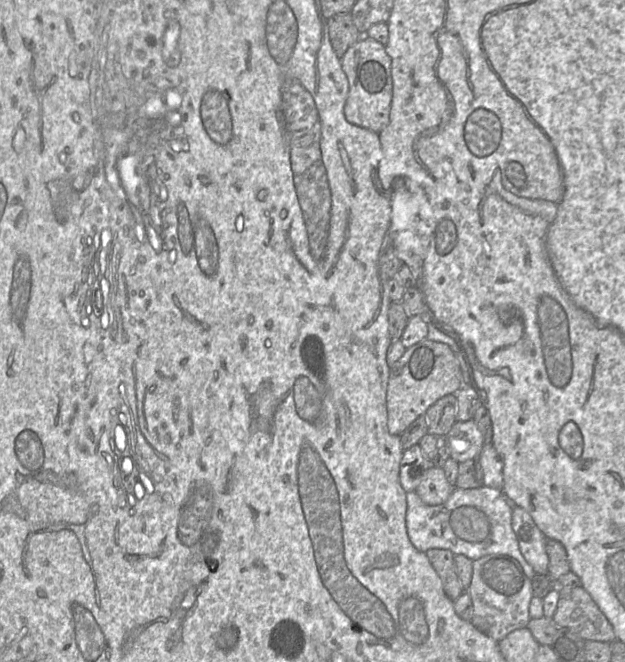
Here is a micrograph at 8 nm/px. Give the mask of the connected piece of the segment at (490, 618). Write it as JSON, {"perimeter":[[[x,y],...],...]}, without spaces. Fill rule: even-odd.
{"perimeter":[[[490,554],[473,561],[471,584],[467,591],[472,599],[470,622],[496,642],[514,630],[527,628],[529,605],[533,597],[531,581],[519,562],[503,554]]]}

